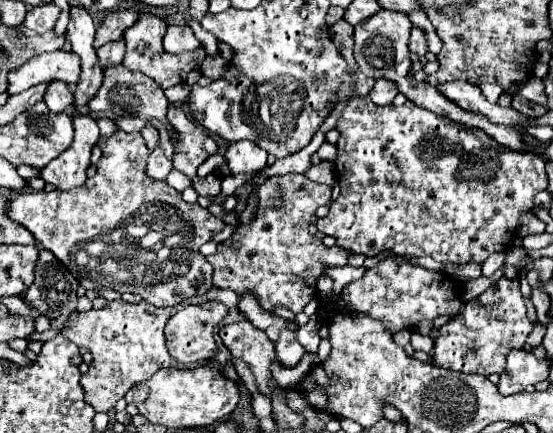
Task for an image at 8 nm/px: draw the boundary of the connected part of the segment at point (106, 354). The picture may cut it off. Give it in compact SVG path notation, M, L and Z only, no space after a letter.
M115 299L107 307L95 311L73 311L67 319L67 327L61 331L77 347L85 347L93 355L89 371L81 377L85 389L85 401L95 411L111 411L115 403L135 385L147 381L161 367L175 367L177 361L169 357L163 339L165 309L157 309L145 301L125 303Z

